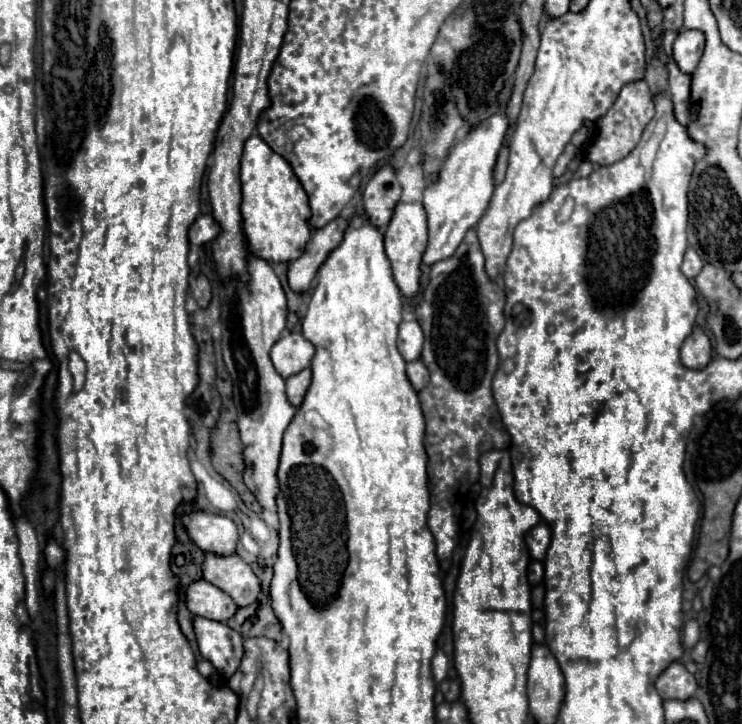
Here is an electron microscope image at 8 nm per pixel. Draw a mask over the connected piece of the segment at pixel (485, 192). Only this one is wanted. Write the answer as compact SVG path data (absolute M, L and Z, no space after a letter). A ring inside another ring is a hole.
M497 112L481 126L469 130L469 134L451 148L445 164L441 166L441 176L437 176L437 180L433 180L433 184L425 188L423 206L429 218L429 242L425 248L425 256L421 258L423 264L433 266L435 262L453 256L467 230L475 226L489 208L489 200L495 190L493 166L507 128L507 116L503 112Z

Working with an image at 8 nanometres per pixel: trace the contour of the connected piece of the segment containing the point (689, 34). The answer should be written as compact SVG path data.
M683 30L675 38L675 42L673 42L673 60L677 62L681 72L691 74L697 68L699 58L703 54L703 46L705 46L705 36L699 30Z

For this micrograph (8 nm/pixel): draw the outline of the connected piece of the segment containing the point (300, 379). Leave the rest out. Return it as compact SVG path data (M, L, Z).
M305 368L305 370L301 370L299 374L287 378L285 384L287 384L289 402L291 402L295 408L299 408L301 402L303 402L303 398L305 398L305 394L307 394L307 390L309 390L309 384L311 384L311 368Z

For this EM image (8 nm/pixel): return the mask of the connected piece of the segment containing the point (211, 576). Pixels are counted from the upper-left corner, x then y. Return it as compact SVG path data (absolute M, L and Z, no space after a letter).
M205 554L203 578L227 592L237 606L249 606L261 592L261 582L247 562L235 556Z

